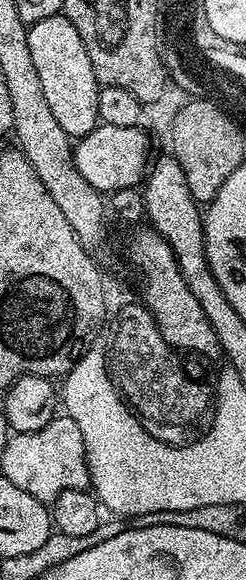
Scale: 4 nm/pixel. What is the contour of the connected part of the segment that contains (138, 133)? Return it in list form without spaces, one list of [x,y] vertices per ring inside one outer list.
[[[100,123],[88,135],[79,136],[74,147],[78,173],[90,181],[94,190],[111,193],[118,189],[136,187],[145,178],[150,167],[148,159],[148,135],[143,126],[119,127]]]

